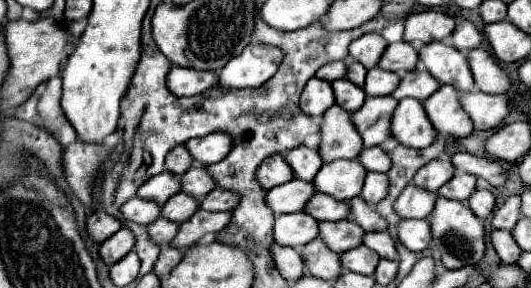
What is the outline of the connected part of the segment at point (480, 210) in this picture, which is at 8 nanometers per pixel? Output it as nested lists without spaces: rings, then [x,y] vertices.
[[[475,190],[469,198],[469,208],[477,218],[487,218],[493,212],[495,196],[489,190]]]

